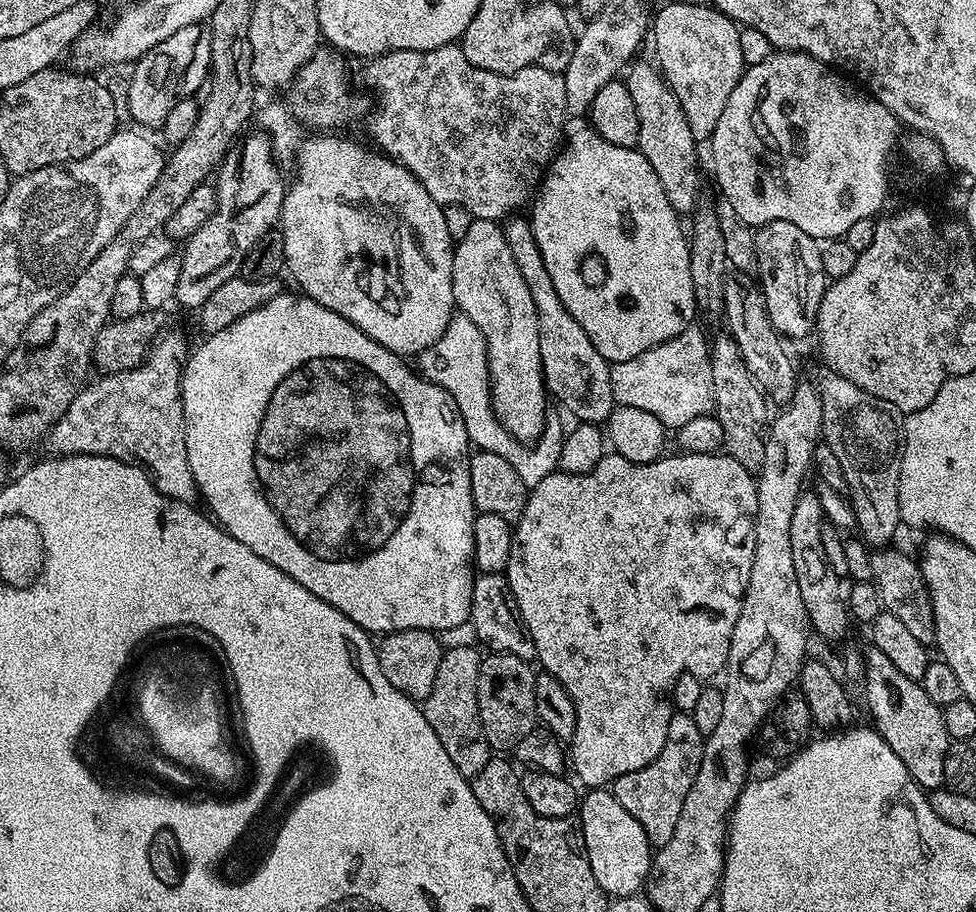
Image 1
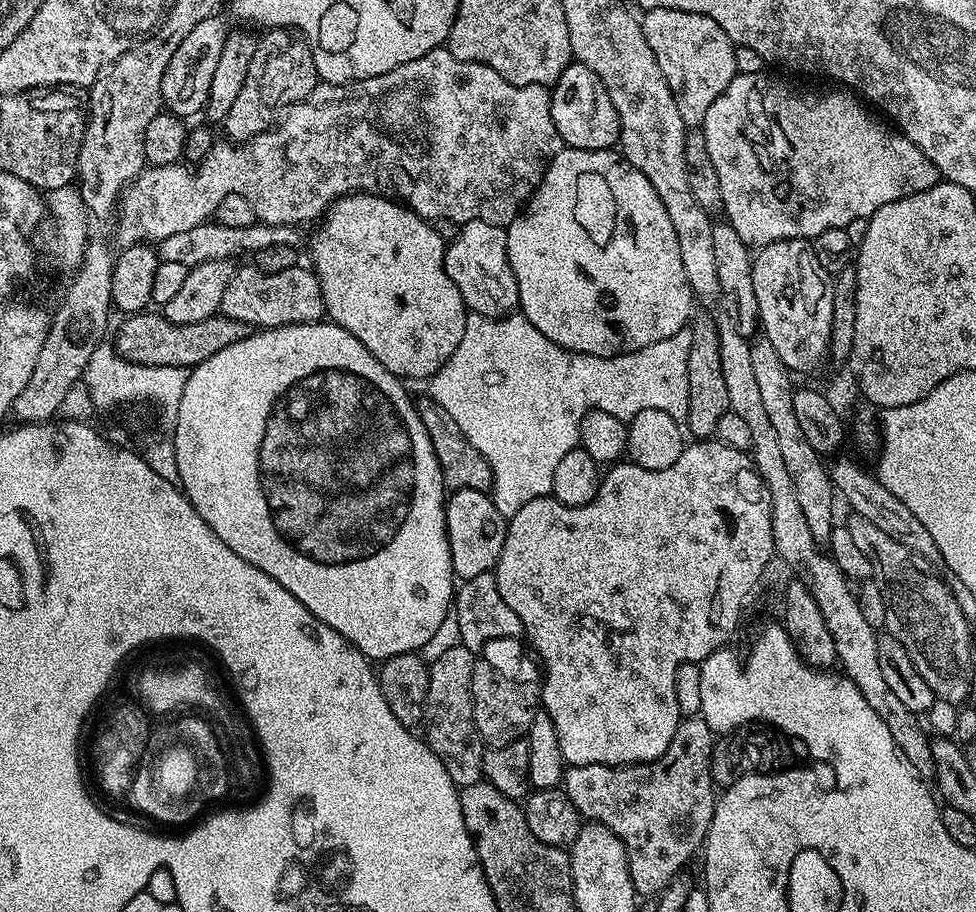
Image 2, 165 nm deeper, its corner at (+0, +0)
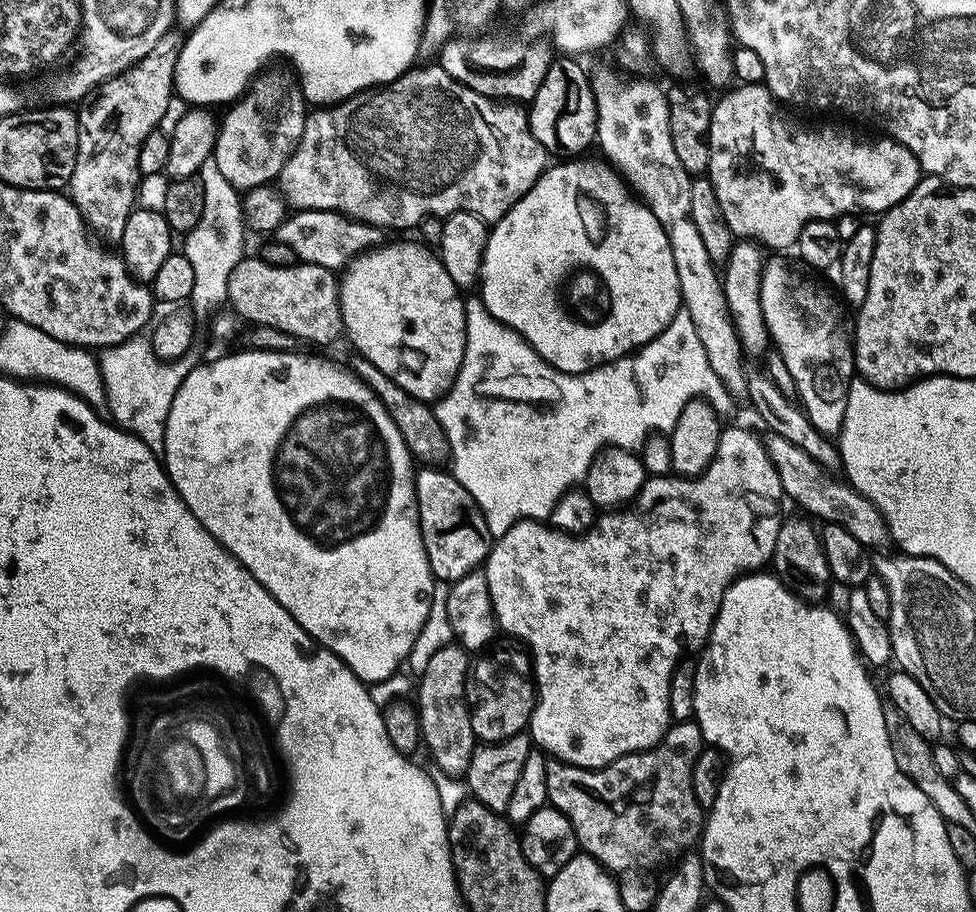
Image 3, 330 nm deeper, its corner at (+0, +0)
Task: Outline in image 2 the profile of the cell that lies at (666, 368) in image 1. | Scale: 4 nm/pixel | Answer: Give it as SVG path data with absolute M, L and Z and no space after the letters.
M519 310L497 317L469 311L458 350L454 350L447 362L430 377L430 395L454 422L458 422L458 430L466 434L474 450L490 462L492 501L505 518L511 518L526 506L526 502L534 502L534 498L551 493L558 461L579 445L579 423L592 409L616 415L625 422L632 421L642 410L662 410L676 421L686 420L689 393L686 362L690 359L691 333L691 327L686 326L678 330L678 334L670 334L670 338L662 338L662 342L621 356L591 356L559 348Z

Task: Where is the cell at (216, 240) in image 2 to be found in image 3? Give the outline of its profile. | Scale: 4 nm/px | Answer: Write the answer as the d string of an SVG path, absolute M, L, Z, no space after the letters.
M298 210L285 217L276 228L274 238L291 247L301 263L320 265L330 270L343 269L349 260L379 245L384 236L381 229L351 220L338 212Z

